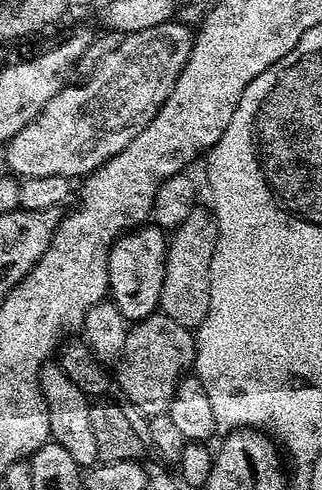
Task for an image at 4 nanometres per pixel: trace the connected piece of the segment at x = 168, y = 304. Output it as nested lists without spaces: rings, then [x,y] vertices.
[[[196,207],[184,219],[184,223],[173,230],[168,241],[166,274],[162,292],[161,312],[167,313],[185,329],[194,331],[204,323],[210,302],[210,264],[216,251],[218,224],[209,208]]]

